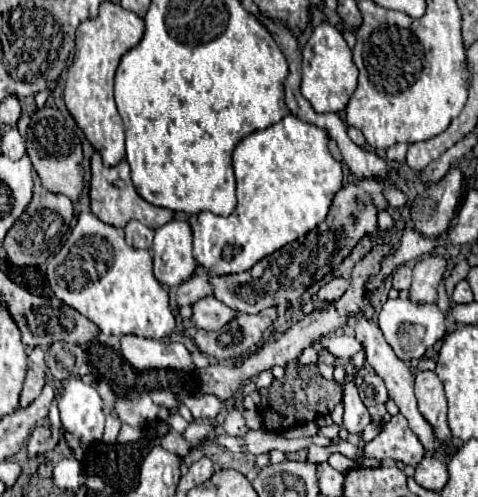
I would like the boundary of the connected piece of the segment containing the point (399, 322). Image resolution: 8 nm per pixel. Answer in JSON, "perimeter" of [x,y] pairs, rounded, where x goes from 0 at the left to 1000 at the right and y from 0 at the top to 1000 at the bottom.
{"perimeter":[[[812,602],[791,630],[791,658],[808,690],[841,726],[879,722],[912,686],[933,674],[933,634],[912,614],[874,614],[858,602]]]}

